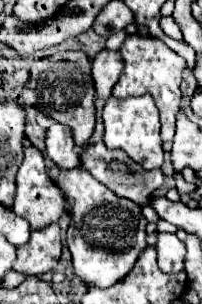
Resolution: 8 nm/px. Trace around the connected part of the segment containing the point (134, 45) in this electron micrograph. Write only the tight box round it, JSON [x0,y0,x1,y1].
[112,35,186,141]

